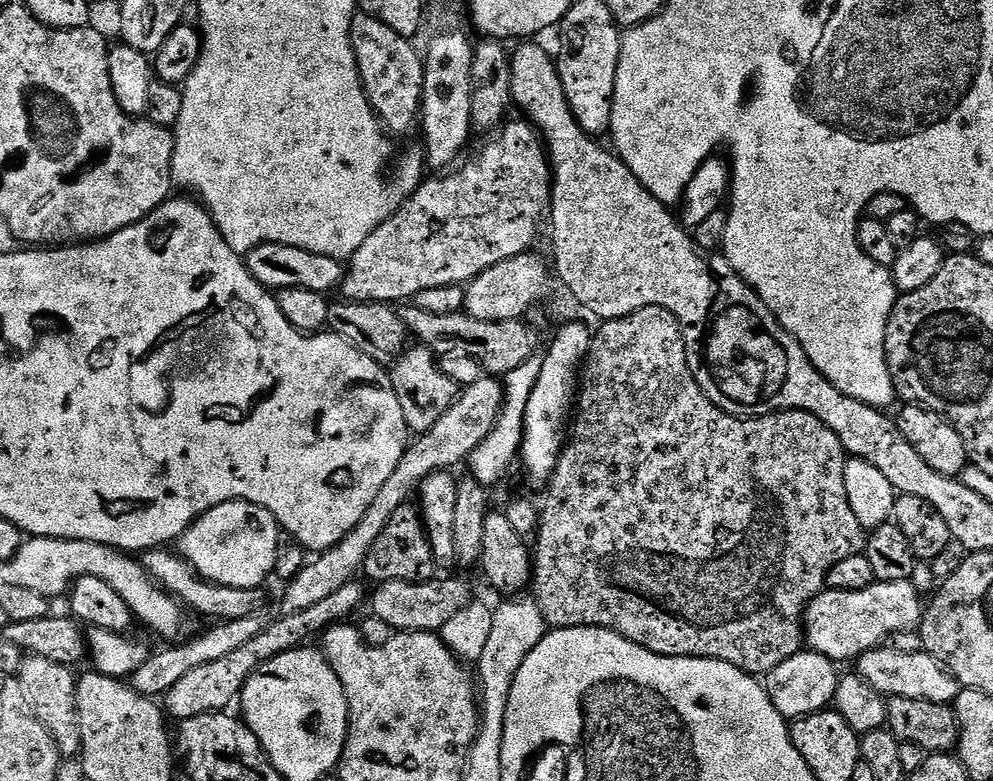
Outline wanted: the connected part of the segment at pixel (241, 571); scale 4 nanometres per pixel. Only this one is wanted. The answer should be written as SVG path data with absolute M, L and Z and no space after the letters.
M227 500L202 514L180 535L178 547L179 555L192 563L195 570L203 580L209 580L212 584L222 586L234 586L235 588L260 588L263 580L274 573L274 558L278 550L278 542L282 535L282 529L276 523L276 516L270 514L257 504L251 504L248 500Z

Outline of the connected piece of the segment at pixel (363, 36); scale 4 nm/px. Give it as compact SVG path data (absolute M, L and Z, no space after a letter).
M357 11L352 18L350 38L360 80L364 83L364 91L368 93L372 111L393 137L406 135L412 127L417 127L420 115L420 99L424 89L421 53L416 53L412 45L415 43L409 37L390 30L386 22L361 11Z

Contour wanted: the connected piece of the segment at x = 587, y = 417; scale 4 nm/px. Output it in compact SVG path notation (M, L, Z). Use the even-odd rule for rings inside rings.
M638 308L634 314L623 316L617 320L606 320L599 325L592 341L590 368L592 373L582 384L578 396L578 412L580 408L580 427L573 427L570 434L576 437L576 448L580 452L632 452L632 436L636 436L636 472L560 472L557 468L552 472L548 488L548 497L544 500L544 508L540 512L538 533L534 542L534 599L544 615L545 625L549 629L557 628L605 628L617 632L630 642L663 656L693 656L707 660L730 662L730 666L738 666L750 676L767 677L786 658L801 651L805 643L804 613L816 596L825 591L828 572L851 556L861 555L866 548L866 530L858 522L854 510L846 494L846 470L850 467L850 456L845 451L845 441L840 432L823 424L817 416L809 412L799 412L793 408L786 412L772 412L769 416L752 416L741 418L723 412L718 406L706 398L706 394L696 384L690 382L686 386L694 386L686 390L686 394L670 394L672 382L666 378L662 368L662 390L656 392L652 386L638 386L632 390L630 359L639 361L642 350L648 354L656 352L656 332L664 336L664 352L673 352L684 348L684 337L680 332L680 324L665 308ZM650 334L649 341L640 343L640 338Z

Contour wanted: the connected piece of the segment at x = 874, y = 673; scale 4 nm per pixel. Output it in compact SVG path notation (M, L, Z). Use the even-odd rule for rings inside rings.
M872 649L856 661L857 675L861 676L875 693L886 698L906 697L932 701L935 704L951 705L955 701L955 681L931 655L920 650L906 654L886 649Z

